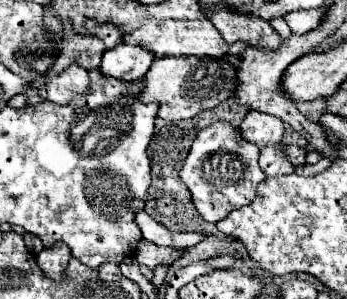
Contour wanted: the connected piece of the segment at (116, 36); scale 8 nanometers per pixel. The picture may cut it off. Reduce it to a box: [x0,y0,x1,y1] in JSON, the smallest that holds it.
[86,24,122,48]

